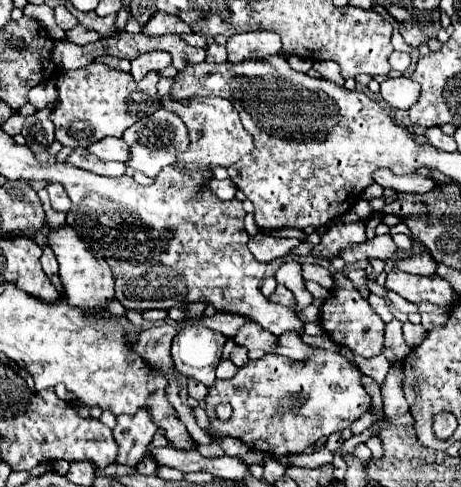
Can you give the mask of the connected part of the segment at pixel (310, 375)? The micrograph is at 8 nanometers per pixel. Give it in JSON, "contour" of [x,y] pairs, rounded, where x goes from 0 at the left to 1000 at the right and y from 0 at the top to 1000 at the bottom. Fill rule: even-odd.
{"contour":[[[681,717],[677,733],[664,745],[633,741],[616,729],[577,729],[555,741],[538,741],[503,778],[469,778],[464,791],[451,795],[447,811],[447,852],[456,860],[451,893],[464,901],[477,897],[516,897],[542,922],[586,930],[590,938],[655,930],[668,914],[685,910],[694,897],[711,897],[729,885],[751,881],[759,869],[781,860],[803,840],[803,811],[781,791],[781,758],[751,741],[738,725]],[[473,828],[499,828],[508,852],[499,864],[477,864],[464,848]]]}

